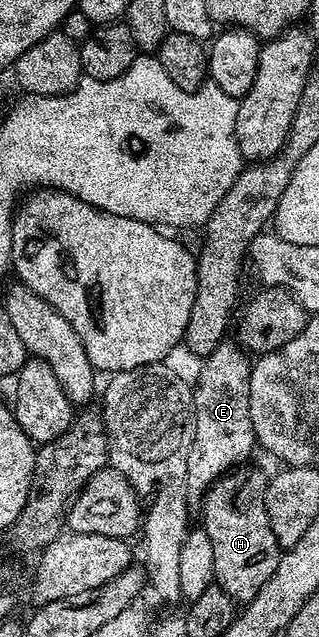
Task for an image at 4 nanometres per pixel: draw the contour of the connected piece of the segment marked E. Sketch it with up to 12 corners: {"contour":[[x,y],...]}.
{"contour":[[205,356],[194,393],[186,498],[241,467],[256,440],[251,360]]}

